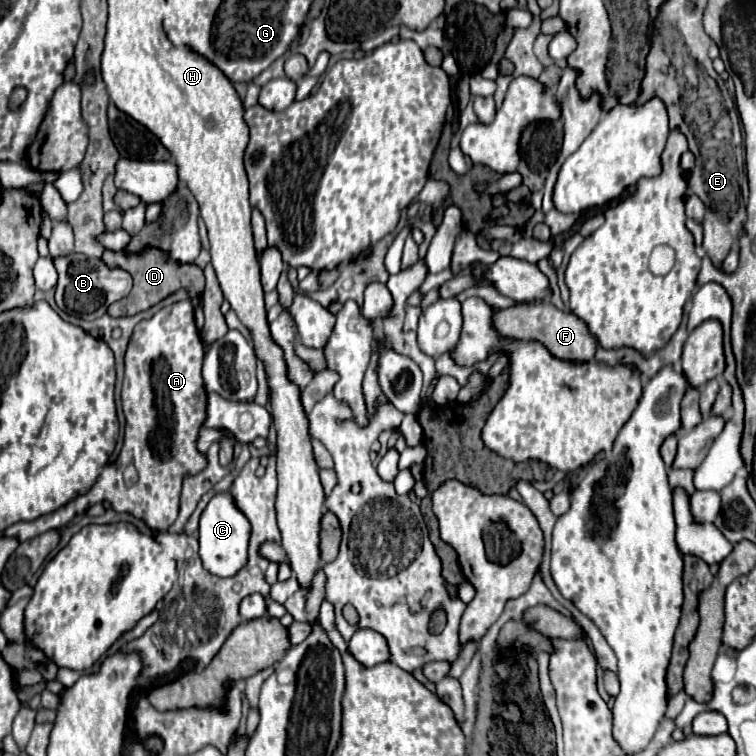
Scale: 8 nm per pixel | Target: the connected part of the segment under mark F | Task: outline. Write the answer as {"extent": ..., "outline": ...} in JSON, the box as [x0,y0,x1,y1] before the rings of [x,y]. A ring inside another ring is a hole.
{"extent":[493,302,597,364],"outline":[[[529,302],[505,310],[495,310],[493,322],[499,334],[513,340],[541,342],[559,360],[567,360],[575,364],[585,364],[595,360],[597,348],[595,348],[595,338],[589,334],[589,328],[577,316],[555,308],[551,302]]]}

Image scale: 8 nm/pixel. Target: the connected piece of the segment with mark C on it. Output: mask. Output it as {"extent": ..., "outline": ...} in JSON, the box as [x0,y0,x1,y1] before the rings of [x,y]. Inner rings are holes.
{"extent":[199,492,251,578],"outline":[[[229,492],[215,494],[199,518],[199,556],[203,560],[203,566],[211,574],[217,574],[223,578],[237,574],[237,570],[245,566],[249,530],[251,530],[251,524],[247,516],[235,506],[235,498]]]}

